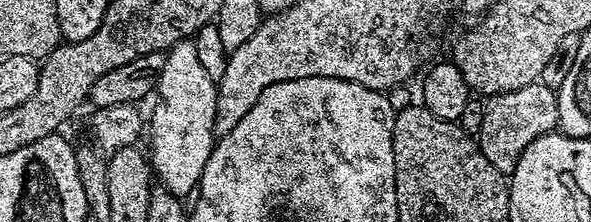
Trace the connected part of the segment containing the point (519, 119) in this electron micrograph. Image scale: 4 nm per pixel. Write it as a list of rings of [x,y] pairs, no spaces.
[[[539,81],[508,93],[489,96],[484,103],[484,125],[480,125],[476,142],[484,157],[496,165],[498,172],[509,177],[514,174],[524,149],[528,149],[532,141],[551,134],[557,127],[557,94]]]

